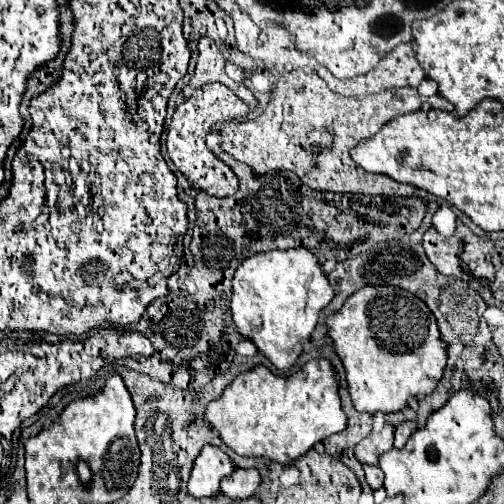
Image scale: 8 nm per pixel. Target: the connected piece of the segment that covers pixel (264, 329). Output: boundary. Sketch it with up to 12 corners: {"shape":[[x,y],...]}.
{"shape":[[306,248],[238,266],[236,330],[280,372],[334,294]]}

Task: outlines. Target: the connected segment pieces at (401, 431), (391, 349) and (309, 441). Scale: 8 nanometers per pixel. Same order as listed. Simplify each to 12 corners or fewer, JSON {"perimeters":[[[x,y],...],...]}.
{"perimeters":[[[416,422],[396,426],[394,448],[404,448],[418,430]],[[396,286],[326,318],[358,412],[430,394],[448,344]],[[334,366],[238,374],[204,420],[292,464],[346,428]]]}

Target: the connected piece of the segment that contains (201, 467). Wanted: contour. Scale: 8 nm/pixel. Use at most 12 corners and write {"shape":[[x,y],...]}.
{"shape":[[208,444],[194,460],[188,492],[194,498],[220,492],[220,480],[236,466]]}

